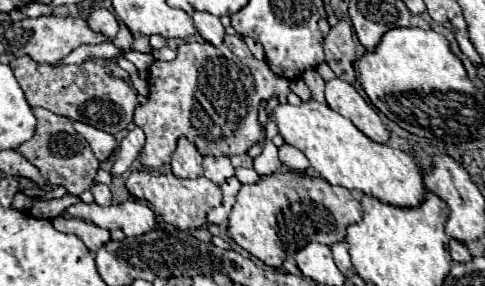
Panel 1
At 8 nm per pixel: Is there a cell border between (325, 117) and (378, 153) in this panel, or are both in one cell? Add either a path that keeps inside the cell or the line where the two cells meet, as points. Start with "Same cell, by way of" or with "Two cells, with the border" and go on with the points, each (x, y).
Same cell, by way of (350, 145)

